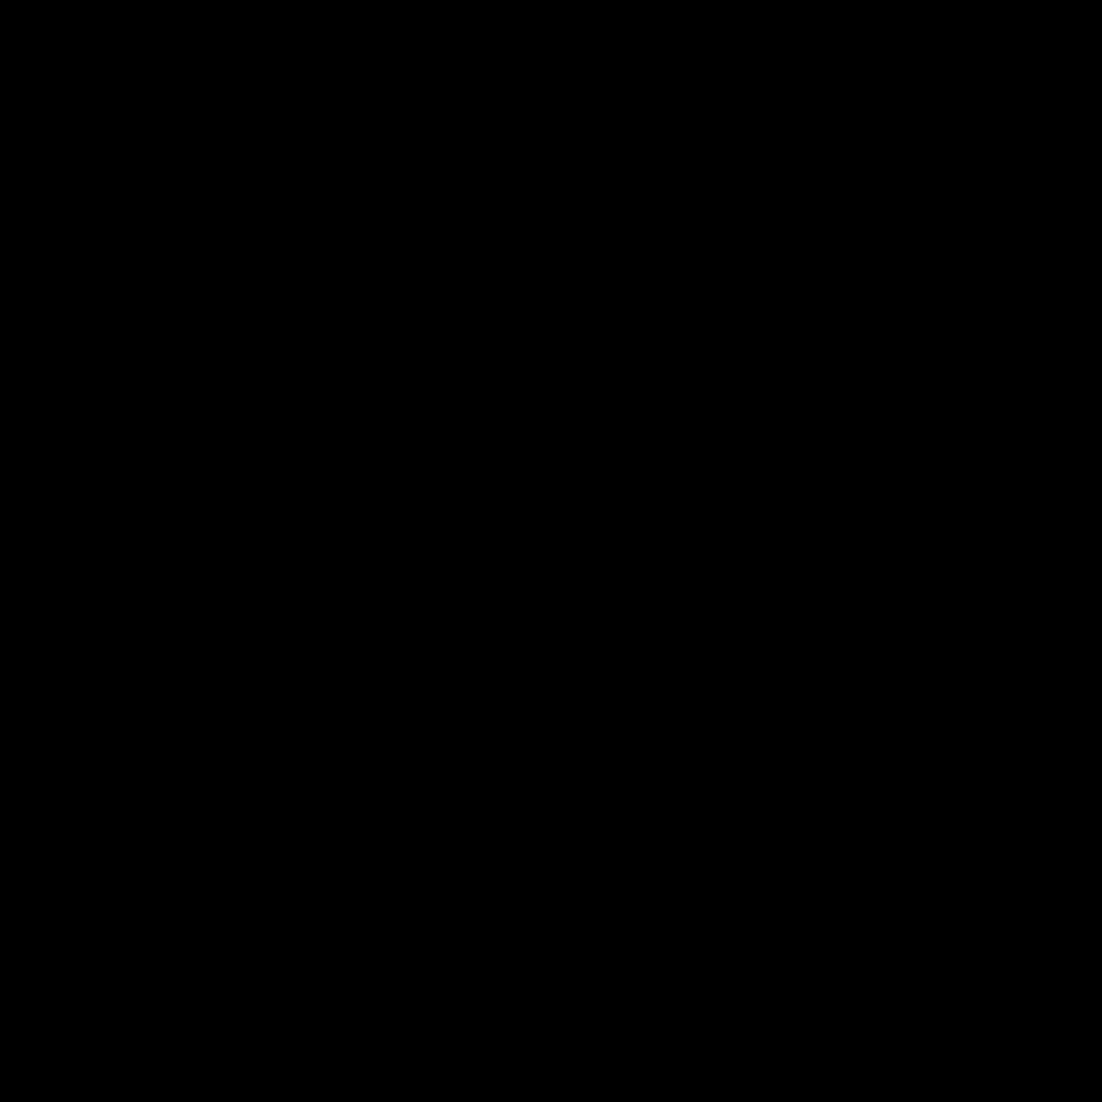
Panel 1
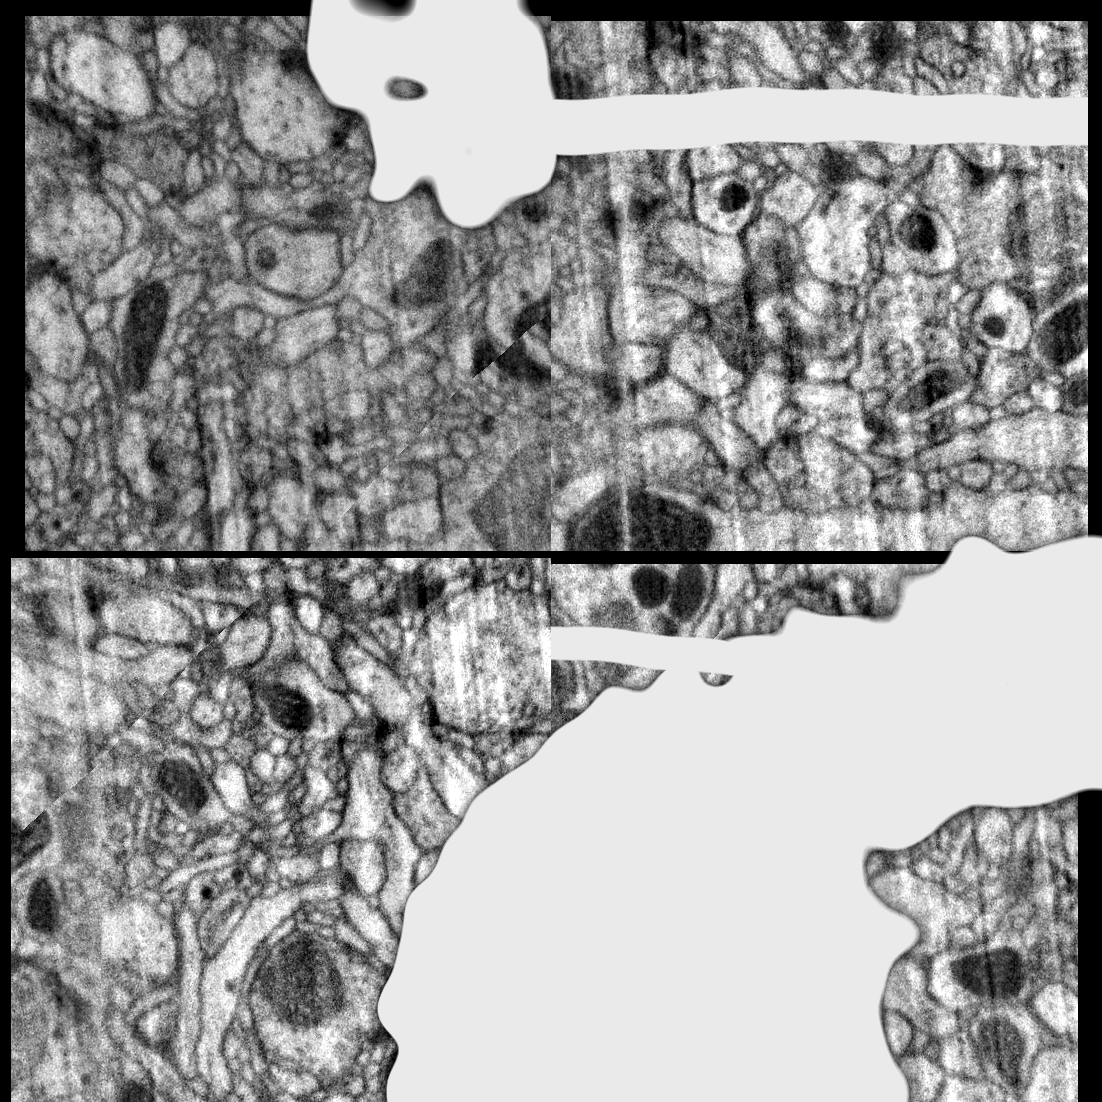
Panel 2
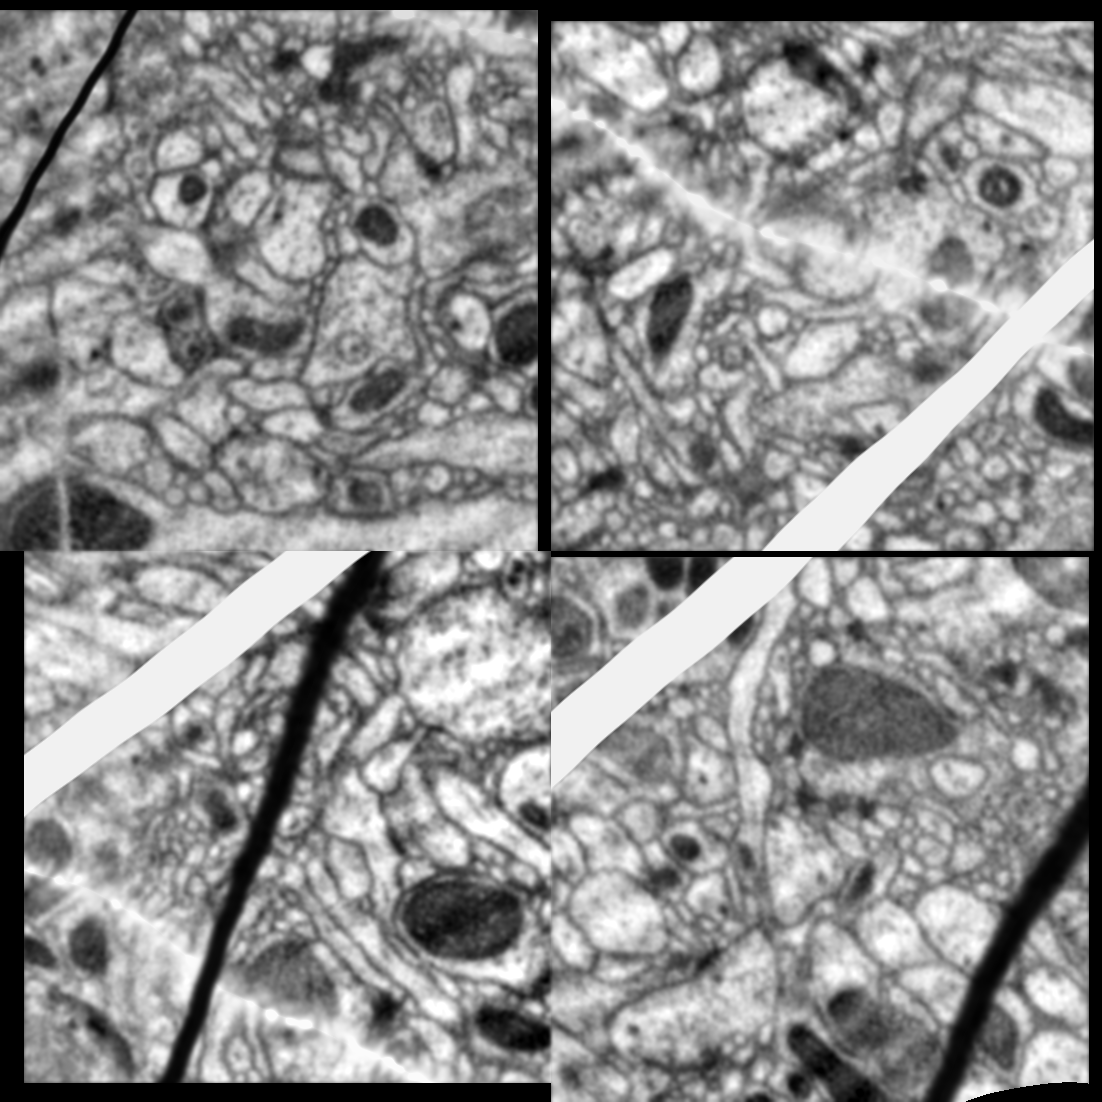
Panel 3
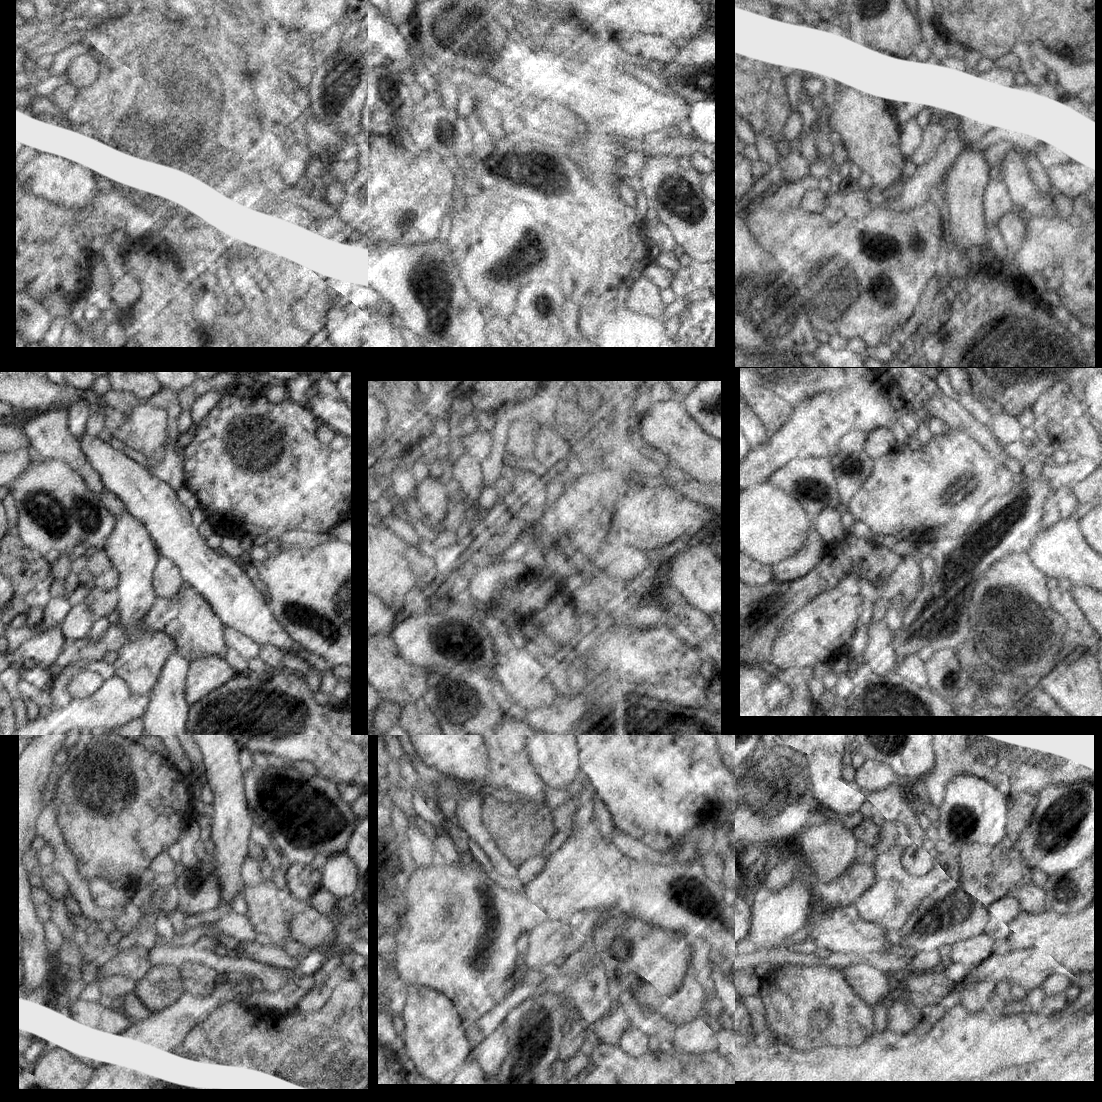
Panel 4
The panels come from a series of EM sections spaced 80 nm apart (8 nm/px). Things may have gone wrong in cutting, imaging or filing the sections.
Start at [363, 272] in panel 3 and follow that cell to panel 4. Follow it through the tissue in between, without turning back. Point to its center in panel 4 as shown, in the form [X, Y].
[893, 900]

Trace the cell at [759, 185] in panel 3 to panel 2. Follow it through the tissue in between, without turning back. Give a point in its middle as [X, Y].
[251, 165]

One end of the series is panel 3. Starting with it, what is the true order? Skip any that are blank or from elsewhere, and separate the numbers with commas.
3, 2, 4

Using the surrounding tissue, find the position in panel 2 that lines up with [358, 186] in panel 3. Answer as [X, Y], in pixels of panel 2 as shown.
[903, 194]

